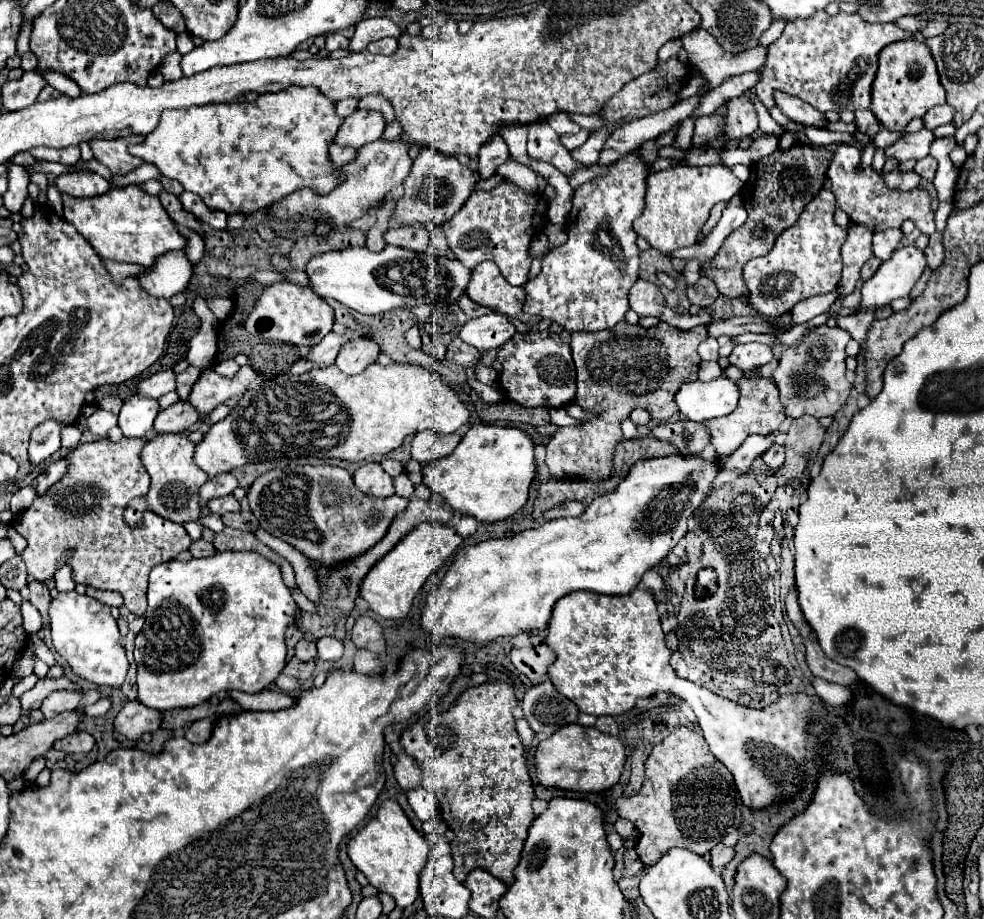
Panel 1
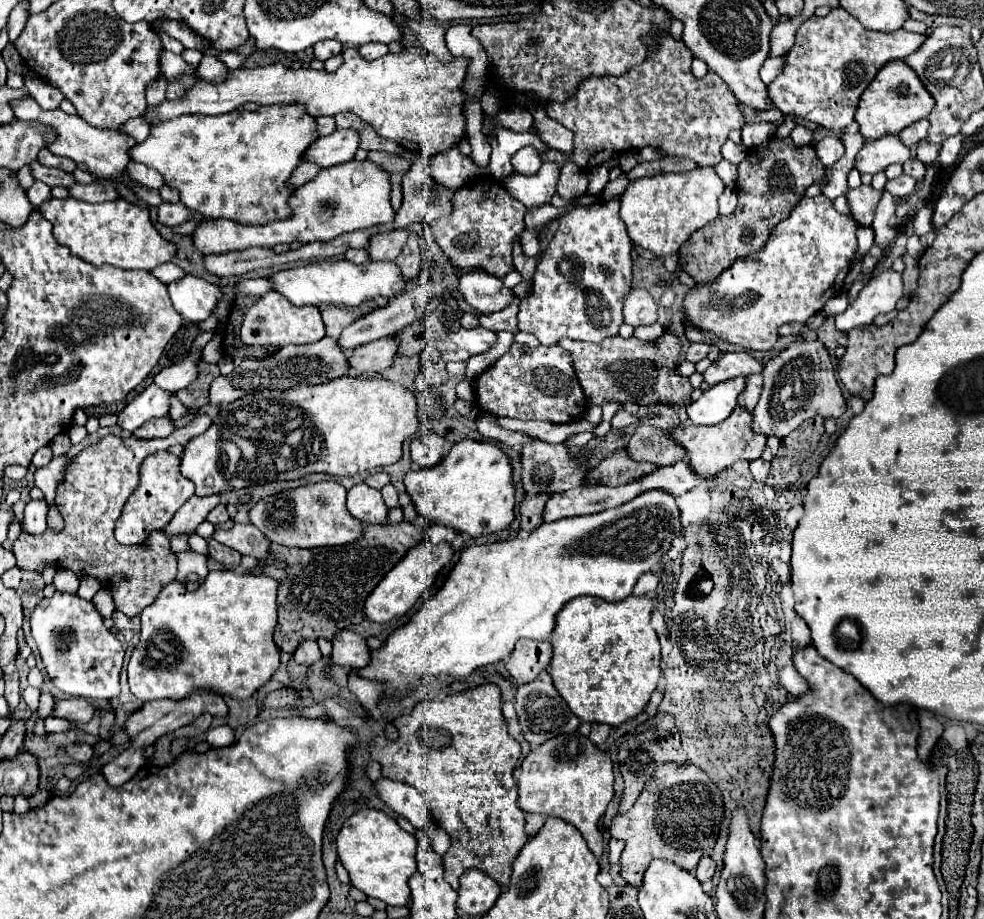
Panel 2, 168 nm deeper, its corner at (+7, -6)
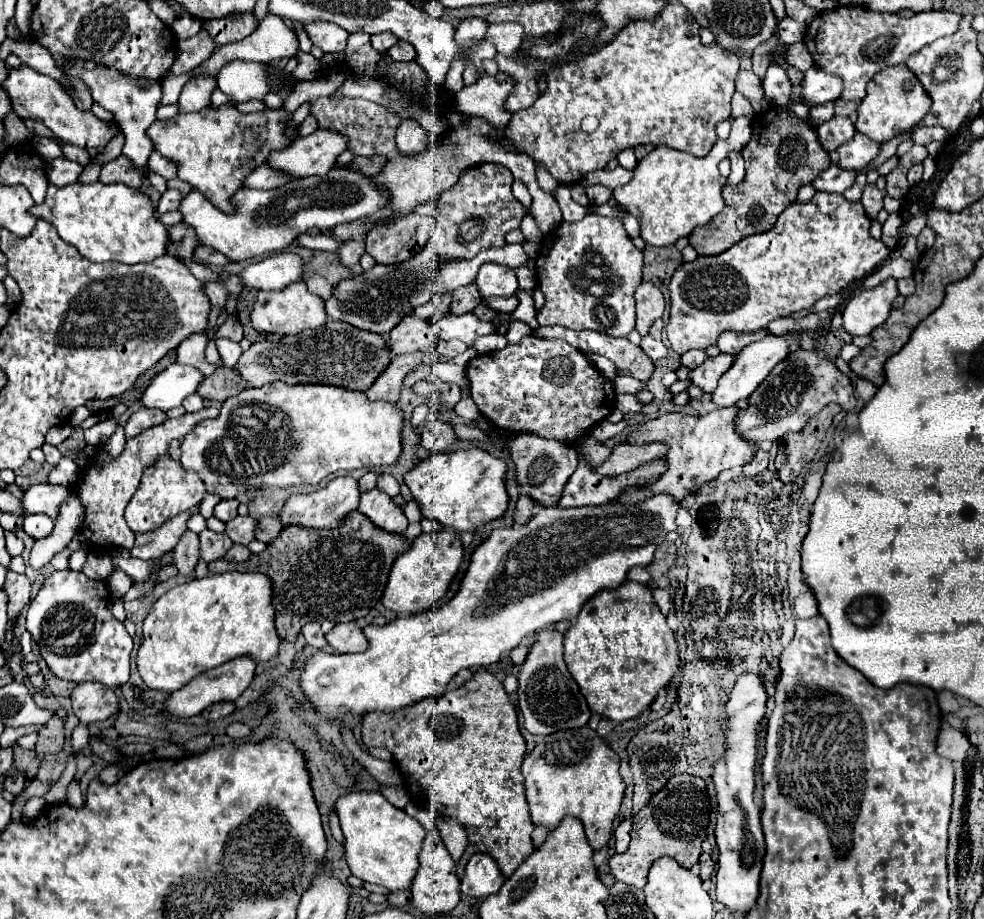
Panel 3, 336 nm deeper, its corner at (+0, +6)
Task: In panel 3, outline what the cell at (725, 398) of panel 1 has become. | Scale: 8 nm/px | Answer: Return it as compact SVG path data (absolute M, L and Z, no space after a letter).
M788 333L788 335L784 335L784 337L770 335L770 337L766 337L764 341L756 341L756 343L750 343L748 347L744 347L744 349L736 355L732 367L720 377L718 387L716 387L714 393L710 395L712 403L714 403L716 407L732 407L732 405L736 405L740 399L750 397L750 395L754 393L754 389L770 375L770 371L776 367L776 363L780 363L780 361L790 353L790 349L796 347L796 345L798 345L798 333L796 333L796 335L794 335L794 333Z

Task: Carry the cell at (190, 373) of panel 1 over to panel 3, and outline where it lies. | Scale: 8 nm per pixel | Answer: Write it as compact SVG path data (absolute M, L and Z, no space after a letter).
M218 363L216 371L208 377L204 377L200 389L196 393L202 399L214 399L214 401L226 401L230 395L238 395L240 389L244 389L246 383L240 379L240 375L234 369L228 369L226 365Z

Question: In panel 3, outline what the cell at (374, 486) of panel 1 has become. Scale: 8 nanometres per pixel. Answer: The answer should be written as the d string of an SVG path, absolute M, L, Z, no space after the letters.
M376 487L360 493L358 511L364 513L374 525L392 533L404 533L408 527L408 519L402 509L392 503L392 497L388 497L388 493L380 493Z

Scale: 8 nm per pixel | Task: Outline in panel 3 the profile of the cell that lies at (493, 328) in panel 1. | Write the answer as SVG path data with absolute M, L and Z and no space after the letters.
M466 313L466 315L446 315L442 317L438 323L438 335L442 341L448 339L460 339L464 341L468 347L474 345L474 341L482 335L490 335L496 333L496 327L488 321L480 321L474 317L474 313Z

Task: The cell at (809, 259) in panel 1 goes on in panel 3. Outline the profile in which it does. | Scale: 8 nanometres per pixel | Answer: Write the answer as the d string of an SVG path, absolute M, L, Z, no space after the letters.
M818 191L808 203L794 201L788 205L770 231L744 237L720 255L698 257L692 263L684 263L670 281L672 311L670 329L666 325L666 333L672 349L682 355L690 349L706 349L714 345L718 335L724 331L754 333L766 329L770 321L808 309L818 299L840 293L854 281L864 279L890 253L882 241L870 237L870 223L872 221L864 213L862 203L852 203L842 193Z

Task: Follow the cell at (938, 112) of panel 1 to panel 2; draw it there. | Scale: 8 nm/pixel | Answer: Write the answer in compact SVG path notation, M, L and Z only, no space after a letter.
M921 119L921 121L917 121L917 123L909 125L907 129L903 129L903 131L899 133L899 139L901 139L901 143L903 143L903 145L913 147L913 145L917 145L919 141L923 141L923 139L925 139L927 129L929 129L929 121L927 121L927 119Z

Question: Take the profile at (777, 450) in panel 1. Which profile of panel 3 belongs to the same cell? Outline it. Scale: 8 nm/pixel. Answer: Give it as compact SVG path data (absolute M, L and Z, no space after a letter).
M758 449L758 451L756 451L756 455L752 457L752 461L750 461L750 463L746 463L746 465L742 467L744 475L748 475L748 477L754 477L754 475L762 473L762 471L768 467L768 459L770 459L770 455L768 455L766 451Z

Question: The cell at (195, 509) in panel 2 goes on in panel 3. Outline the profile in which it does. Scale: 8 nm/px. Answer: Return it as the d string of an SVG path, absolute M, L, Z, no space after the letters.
M196 505L196 509L188 509L188 513L178 513L160 525L160 529L152 529L152 533L136 533L136 543L130 551L132 557L146 561L174 549L176 541L182 537L182 533L186 533L186 521L196 513L200 513L200 505Z

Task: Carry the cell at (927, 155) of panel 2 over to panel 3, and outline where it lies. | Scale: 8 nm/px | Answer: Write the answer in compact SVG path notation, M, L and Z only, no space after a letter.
M916 125L912 141L918 145L928 145L932 141L946 141L948 133L940 127L926 127L926 125Z

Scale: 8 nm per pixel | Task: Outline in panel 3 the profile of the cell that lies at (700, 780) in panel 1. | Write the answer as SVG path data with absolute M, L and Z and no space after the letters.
M690 773L672 775L668 783L658 793L654 793L648 805L642 807L632 817L632 831L630 831L632 841L628 851L612 855L608 861L612 875L626 885L642 889L646 885L650 865L662 855L668 855L676 859L680 865L690 869L692 865L696 865L702 853L702 841L706 839L708 825L710 825L710 797L704 779Z

